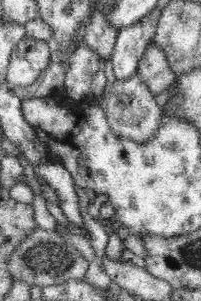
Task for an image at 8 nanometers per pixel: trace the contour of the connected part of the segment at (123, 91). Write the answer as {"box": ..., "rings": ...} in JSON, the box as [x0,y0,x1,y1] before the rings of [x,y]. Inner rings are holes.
{"box":[100,73,162,144],"rings":[[[137,73],[128,79],[115,79],[110,92],[105,95],[100,105],[108,113],[105,116],[108,117],[112,131],[122,137],[130,138],[142,144],[158,133],[162,106],[159,99],[146,88],[146,84],[142,82]],[[112,113],[118,113],[118,115],[112,115]]]}

